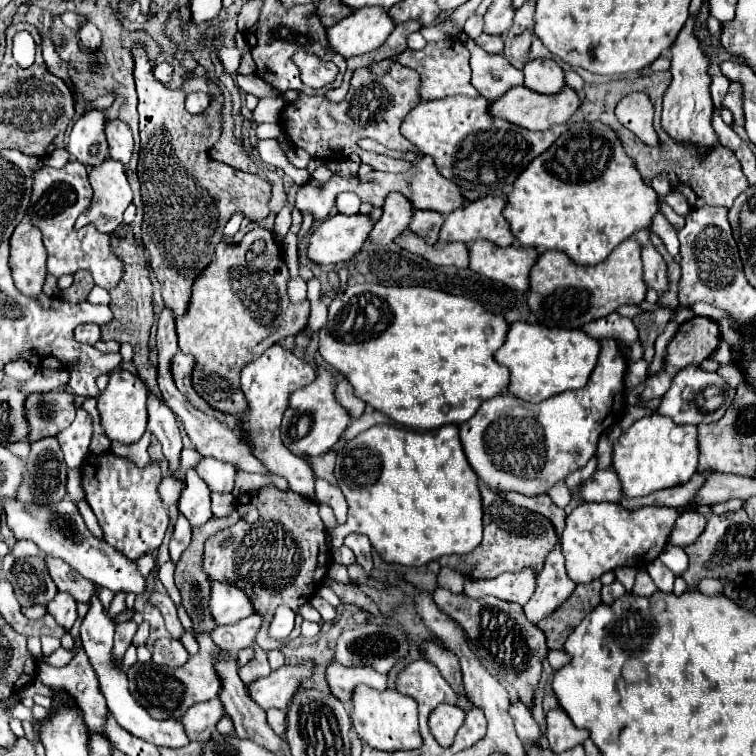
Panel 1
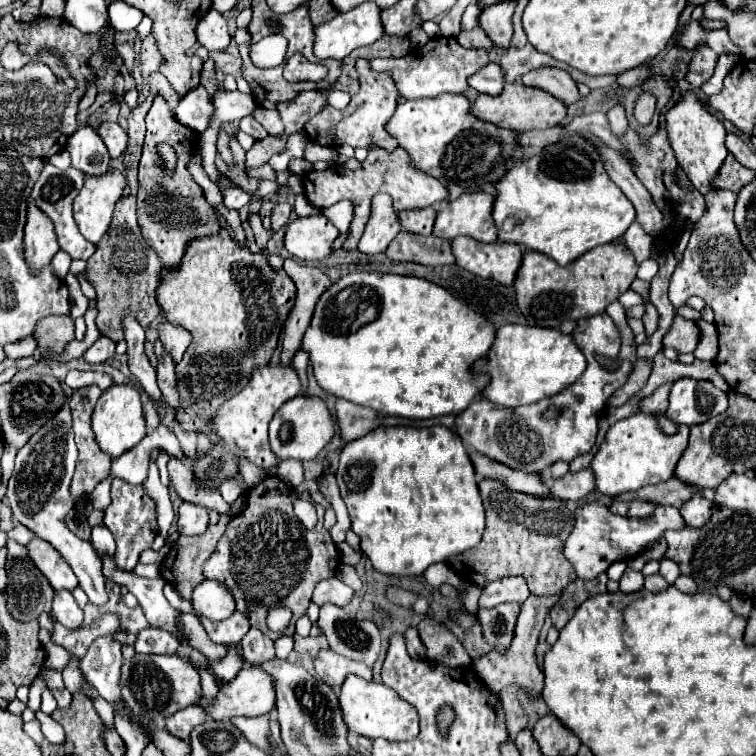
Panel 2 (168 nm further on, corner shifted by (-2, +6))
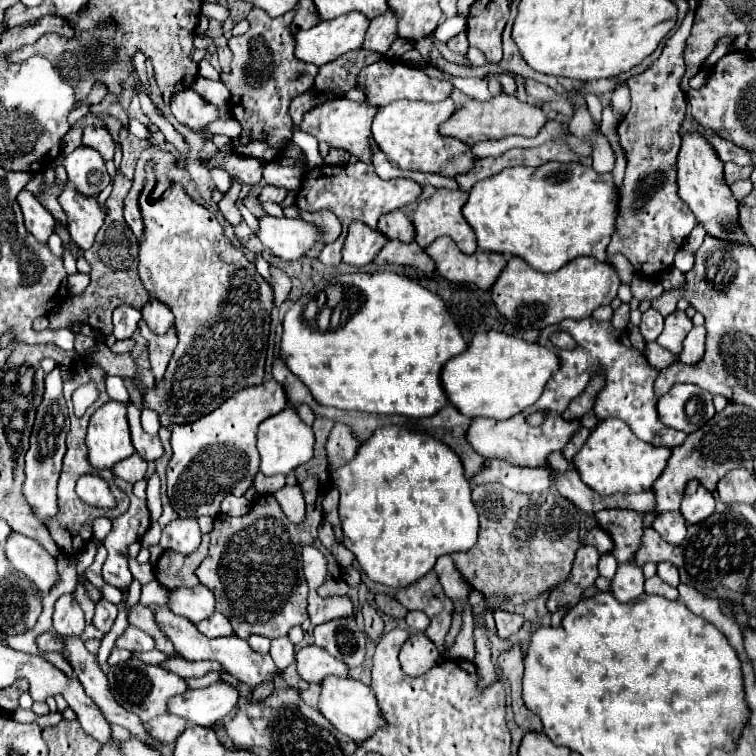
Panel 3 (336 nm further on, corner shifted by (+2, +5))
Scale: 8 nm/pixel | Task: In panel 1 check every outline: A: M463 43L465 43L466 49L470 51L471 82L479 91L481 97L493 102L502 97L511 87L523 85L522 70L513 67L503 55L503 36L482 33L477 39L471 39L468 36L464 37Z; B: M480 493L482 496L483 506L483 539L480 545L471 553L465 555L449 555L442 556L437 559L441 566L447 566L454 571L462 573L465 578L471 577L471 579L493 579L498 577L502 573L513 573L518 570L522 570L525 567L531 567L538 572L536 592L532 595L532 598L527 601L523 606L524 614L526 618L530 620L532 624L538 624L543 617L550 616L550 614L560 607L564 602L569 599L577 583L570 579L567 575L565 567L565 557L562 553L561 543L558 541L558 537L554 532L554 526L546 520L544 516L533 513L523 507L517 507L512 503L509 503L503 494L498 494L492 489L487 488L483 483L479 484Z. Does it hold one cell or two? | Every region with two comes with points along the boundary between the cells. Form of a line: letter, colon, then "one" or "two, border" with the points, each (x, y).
A: two, border (475, 39), (475, 42), (482, 49), (502, 54)
B: two, border (558, 541), (545, 556), (541, 569), (538, 572)

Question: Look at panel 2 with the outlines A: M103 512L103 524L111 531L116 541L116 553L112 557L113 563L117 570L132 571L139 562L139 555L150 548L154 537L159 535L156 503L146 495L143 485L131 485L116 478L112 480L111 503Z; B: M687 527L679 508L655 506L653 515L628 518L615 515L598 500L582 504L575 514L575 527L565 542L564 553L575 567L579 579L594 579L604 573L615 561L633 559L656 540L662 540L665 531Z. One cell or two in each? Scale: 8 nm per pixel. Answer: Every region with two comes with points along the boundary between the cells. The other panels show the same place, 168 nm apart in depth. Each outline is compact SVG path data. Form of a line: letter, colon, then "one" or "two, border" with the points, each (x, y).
A: one
B: one

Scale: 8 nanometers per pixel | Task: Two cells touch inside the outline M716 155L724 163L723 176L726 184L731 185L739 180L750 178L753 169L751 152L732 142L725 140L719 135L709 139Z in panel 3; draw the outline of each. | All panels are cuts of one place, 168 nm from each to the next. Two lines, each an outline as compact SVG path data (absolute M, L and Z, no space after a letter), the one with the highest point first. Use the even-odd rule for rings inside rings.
M715 135L709 139L709 143L712 144L712 147L716 150L716 155L723 163L736 163L739 164L739 166L753 166L751 152L730 142L730 140L725 140L719 135Z
M724 163L723 176L726 184L731 185L739 180L746 180L752 174L753 166L739 166L736 163Z

